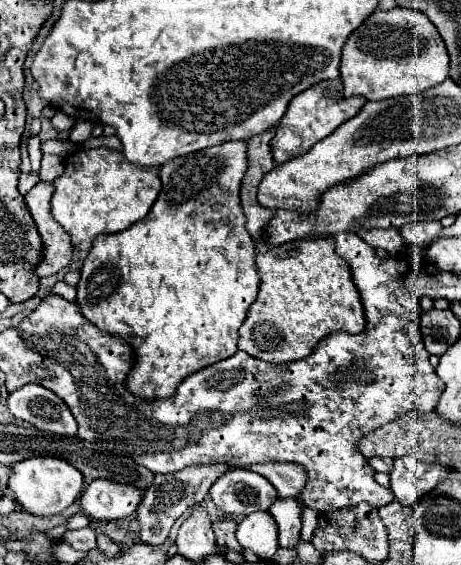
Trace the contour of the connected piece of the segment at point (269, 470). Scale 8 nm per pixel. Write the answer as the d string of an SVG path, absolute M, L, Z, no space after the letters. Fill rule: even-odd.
M264 464L264 466L250 466L248 470L254 470L270 480L270 484L278 490L280 498L294 498L298 500L300 490L304 490L308 476L306 470L298 464Z

